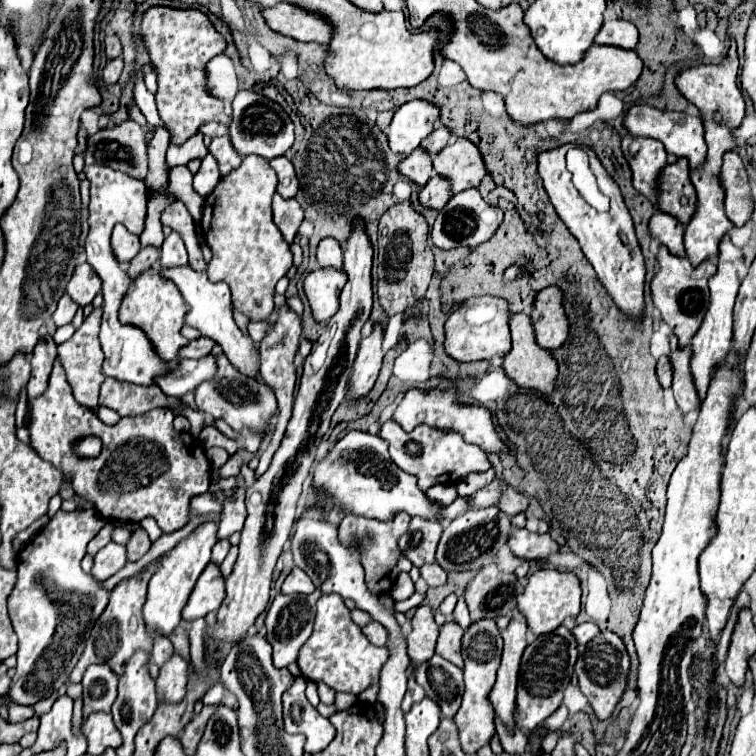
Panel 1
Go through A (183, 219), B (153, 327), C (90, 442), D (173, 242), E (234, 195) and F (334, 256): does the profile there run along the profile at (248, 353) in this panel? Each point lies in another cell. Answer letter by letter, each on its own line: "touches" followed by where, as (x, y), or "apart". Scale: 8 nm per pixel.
A: touches (196, 269)
B: touches (179, 293)
C: apart
D: touches (174, 268)
E: touches (221, 281)
F: apart

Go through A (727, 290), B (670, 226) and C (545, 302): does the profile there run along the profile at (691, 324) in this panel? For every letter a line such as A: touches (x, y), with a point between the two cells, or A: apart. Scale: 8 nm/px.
A: touches (708, 304)
B: touches (671, 252)
C: apart

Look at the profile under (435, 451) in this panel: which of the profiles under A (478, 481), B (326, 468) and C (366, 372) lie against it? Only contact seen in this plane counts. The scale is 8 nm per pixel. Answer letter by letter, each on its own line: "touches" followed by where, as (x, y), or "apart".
A: touches (472, 473)
B: touches (398, 465)
C: apart

